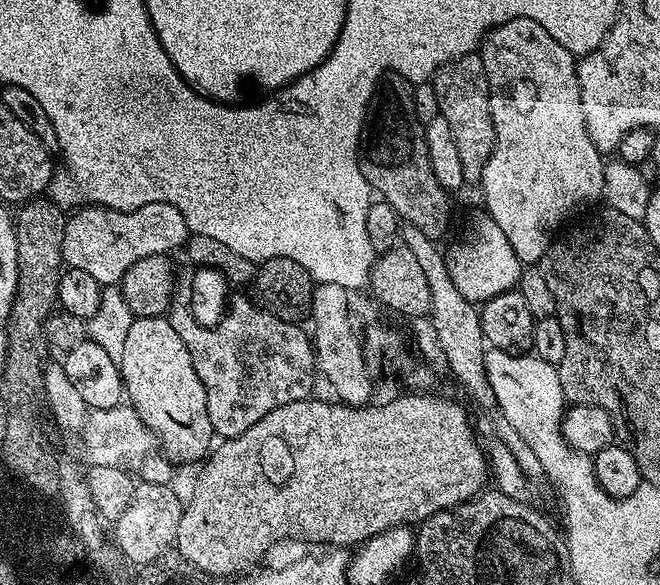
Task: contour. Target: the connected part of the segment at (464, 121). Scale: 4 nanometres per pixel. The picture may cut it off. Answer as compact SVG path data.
M471 52L462 58L454 58L446 62L436 71L431 81L434 94L438 94L440 116L446 118L454 137L454 143L462 161L462 174L465 181L479 181L484 163L496 144L496 135L490 114L490 94L488 93L488 79L486 70L482 66L482 58Z

